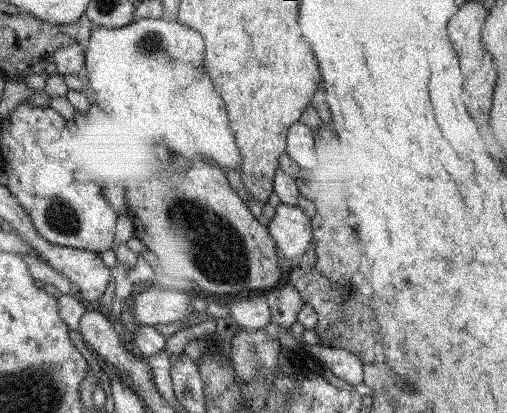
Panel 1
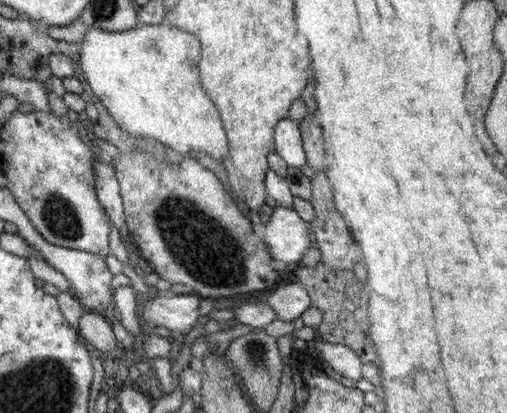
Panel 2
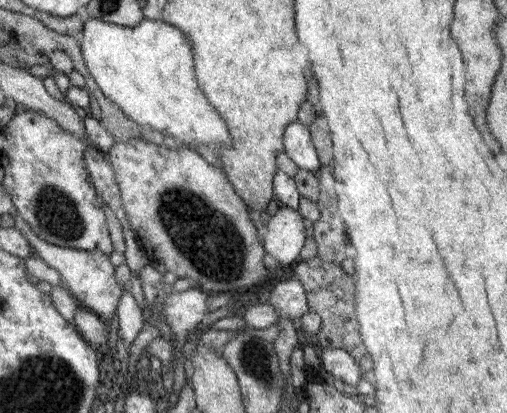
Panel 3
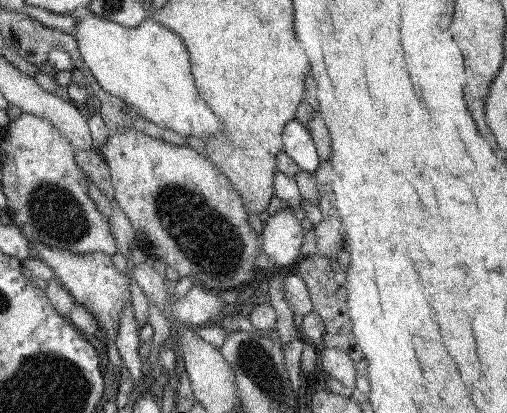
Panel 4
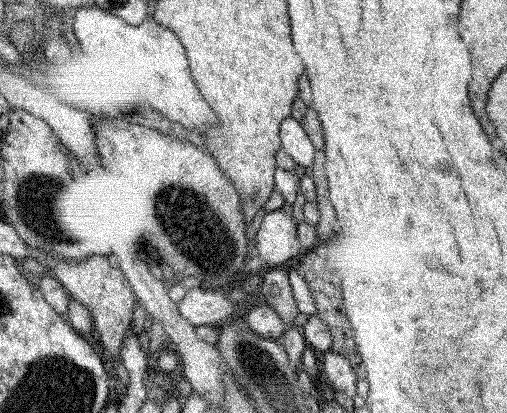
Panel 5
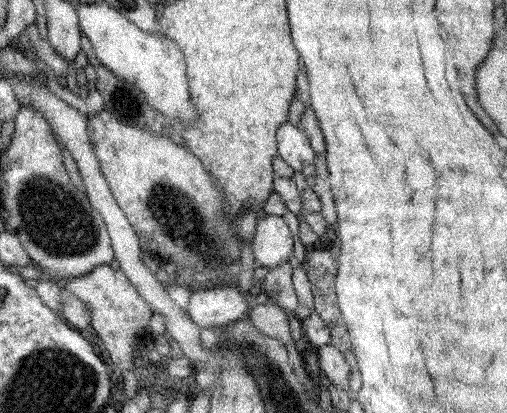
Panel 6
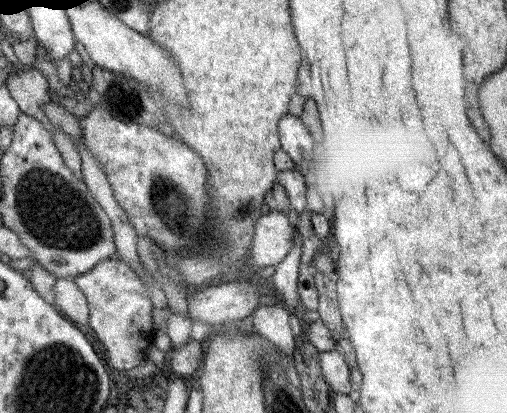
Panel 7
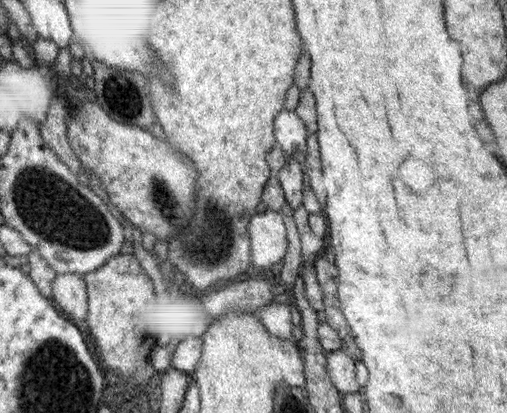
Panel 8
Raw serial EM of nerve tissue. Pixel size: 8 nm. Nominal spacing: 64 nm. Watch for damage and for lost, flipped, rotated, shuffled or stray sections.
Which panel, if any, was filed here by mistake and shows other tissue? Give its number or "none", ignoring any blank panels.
none

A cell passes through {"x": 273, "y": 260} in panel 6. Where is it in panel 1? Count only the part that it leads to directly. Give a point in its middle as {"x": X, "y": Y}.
{"x": 290, "y": 230}

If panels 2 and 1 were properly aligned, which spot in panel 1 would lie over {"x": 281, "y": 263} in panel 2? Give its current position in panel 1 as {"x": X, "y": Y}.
{"x": 279, "y": 260}

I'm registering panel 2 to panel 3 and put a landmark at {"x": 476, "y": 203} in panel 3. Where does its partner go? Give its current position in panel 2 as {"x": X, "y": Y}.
{"x": 472, "y": 201}

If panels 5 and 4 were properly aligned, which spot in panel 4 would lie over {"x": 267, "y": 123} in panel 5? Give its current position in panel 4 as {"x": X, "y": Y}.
{"x": 267, "y": 124}

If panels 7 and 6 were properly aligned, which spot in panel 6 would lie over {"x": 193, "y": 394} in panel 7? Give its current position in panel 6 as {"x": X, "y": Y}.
{"x": 198, "y": 397}

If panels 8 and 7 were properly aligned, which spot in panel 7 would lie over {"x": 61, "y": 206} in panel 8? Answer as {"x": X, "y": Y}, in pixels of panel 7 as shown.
{"x": 59, "y": 207}

